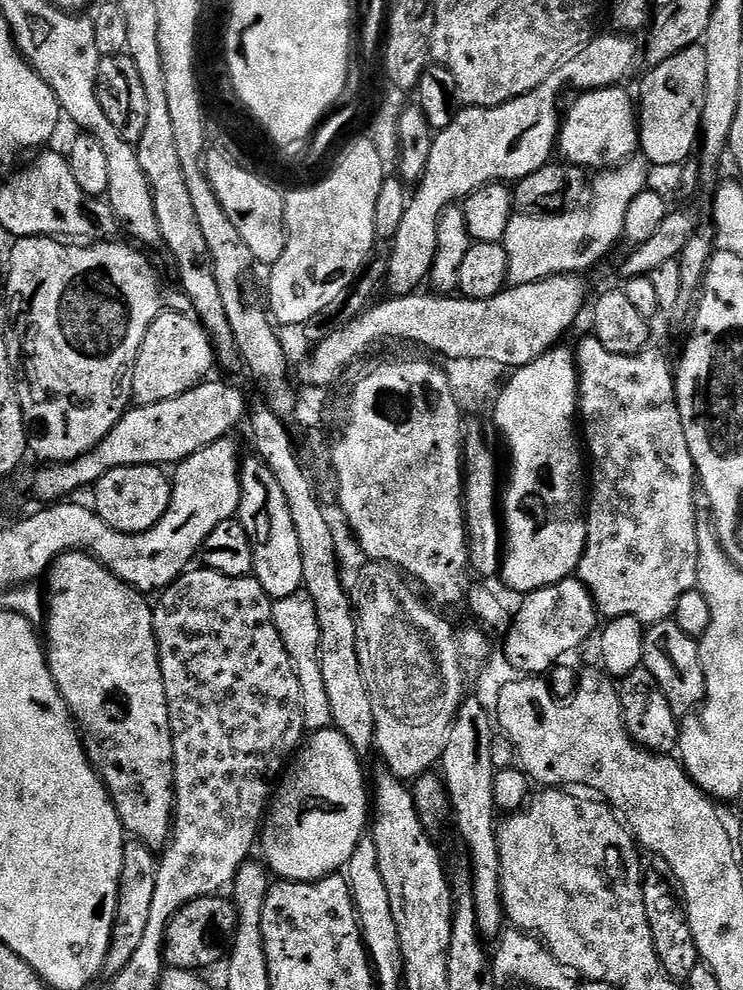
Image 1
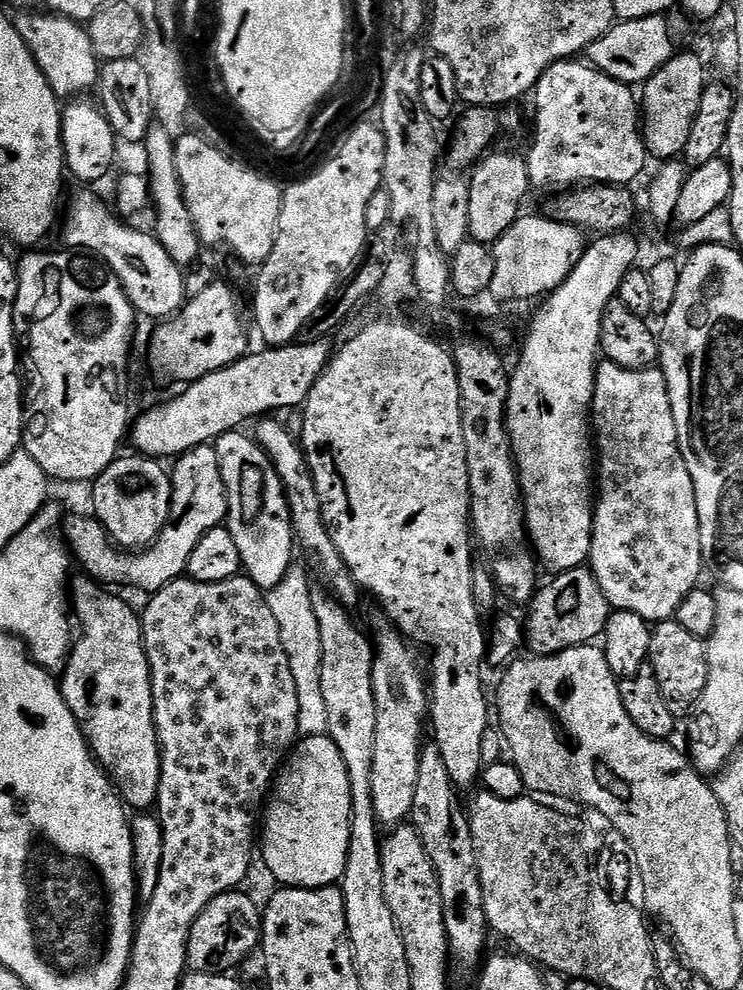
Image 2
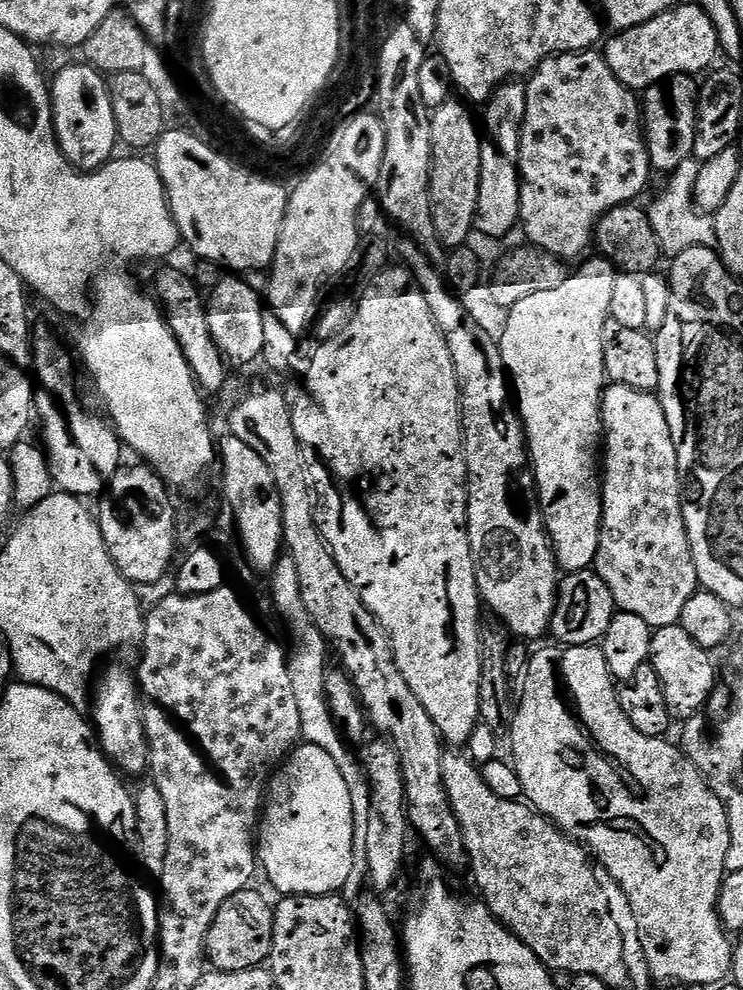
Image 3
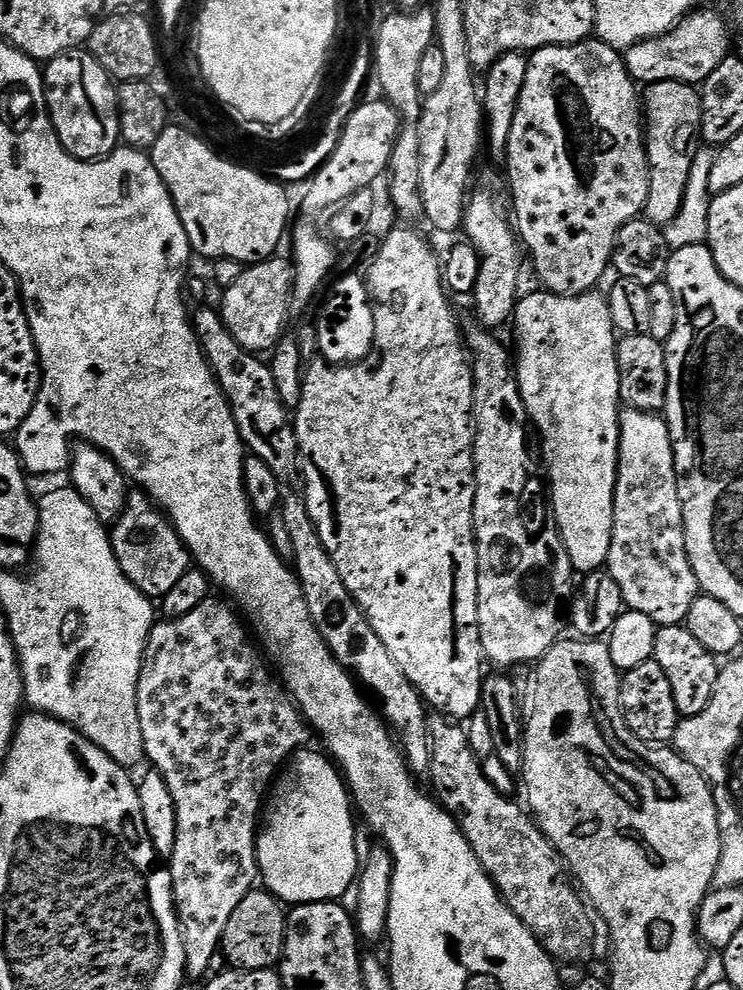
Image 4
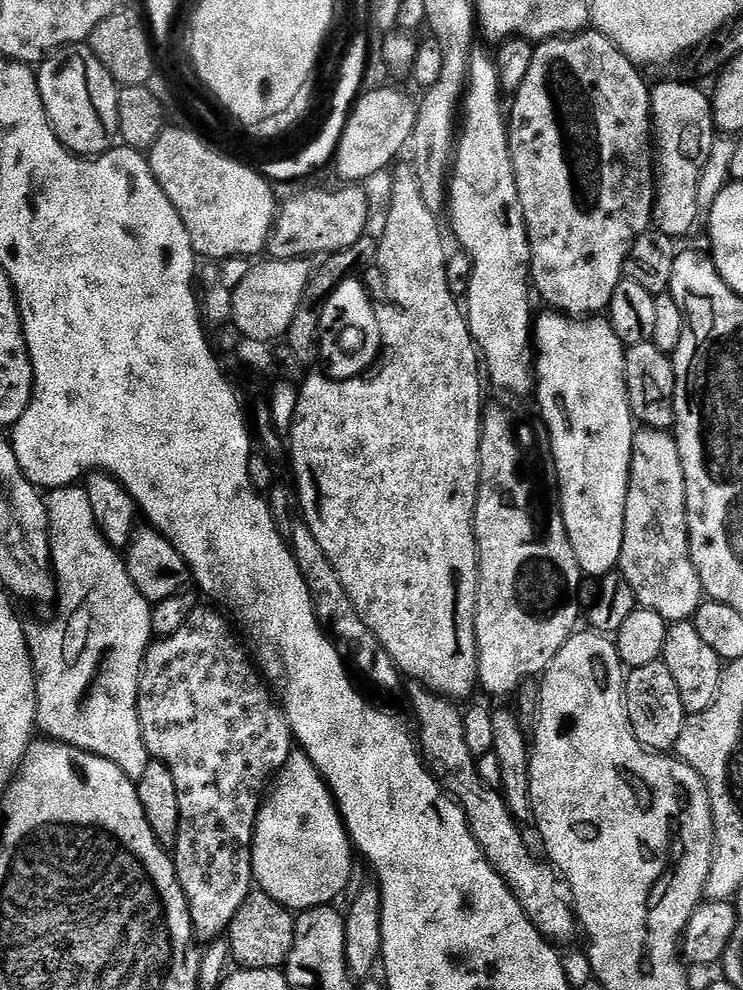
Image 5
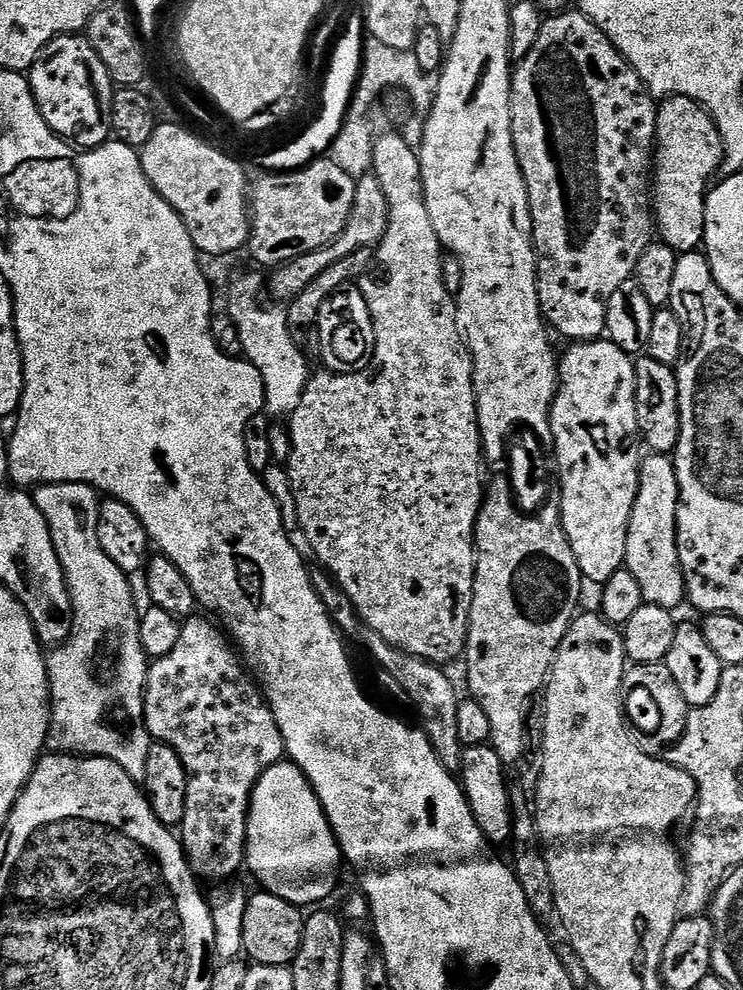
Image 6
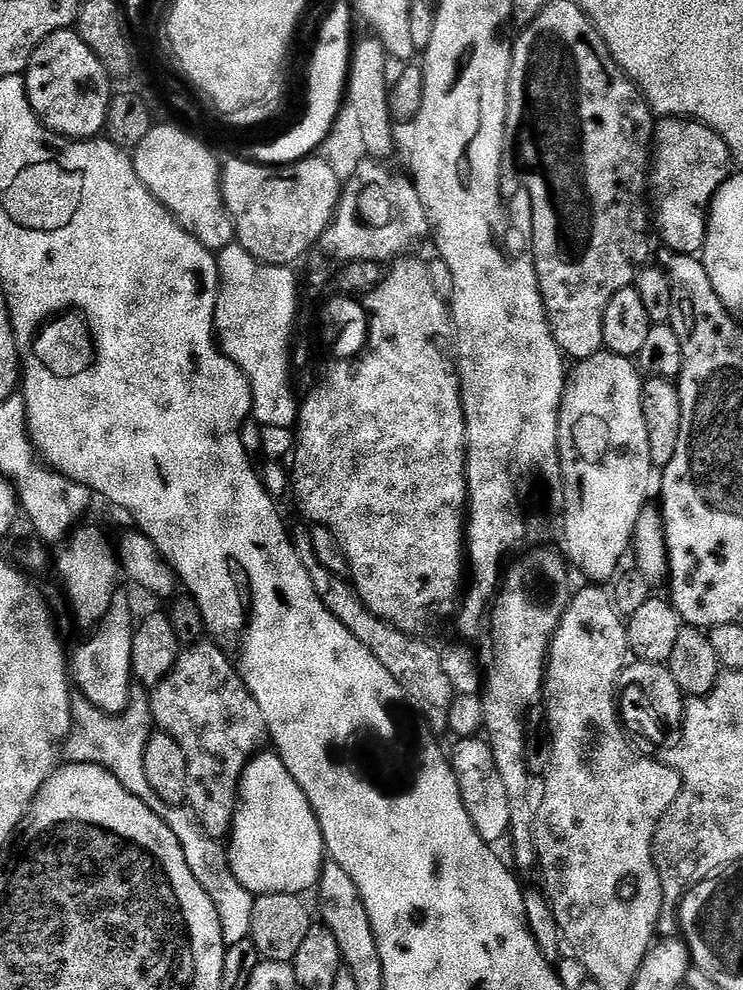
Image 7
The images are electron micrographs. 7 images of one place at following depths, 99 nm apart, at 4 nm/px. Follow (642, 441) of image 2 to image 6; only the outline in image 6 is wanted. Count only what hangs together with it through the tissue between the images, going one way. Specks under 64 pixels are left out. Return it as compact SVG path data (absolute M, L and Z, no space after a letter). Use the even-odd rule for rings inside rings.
M648 454L640 462L640 485L628 523L624 562L630 574L642 586L646 604L662 606L669 610L686 600L684 571L678 558L676 519L680 505L680 487L673 457L668 454Z

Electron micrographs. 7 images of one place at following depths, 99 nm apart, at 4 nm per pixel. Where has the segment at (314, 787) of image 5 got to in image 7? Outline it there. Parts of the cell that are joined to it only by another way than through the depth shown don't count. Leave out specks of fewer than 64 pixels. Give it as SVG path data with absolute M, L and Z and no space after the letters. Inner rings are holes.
M261 751L245 769L237 819L230 833L230 855L237 877L253 894L308 894L324 875L326 843L320 819L275 751Z

